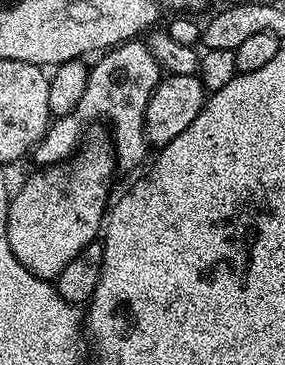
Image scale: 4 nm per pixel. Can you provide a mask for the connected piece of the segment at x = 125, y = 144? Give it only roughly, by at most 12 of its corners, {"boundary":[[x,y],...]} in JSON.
{"boundary":[[146,42],[110,48],[75,108],[52,118],[36,164],[62,163],[98,119],[115,161],[148,162],[143,118],[161,68]]}

